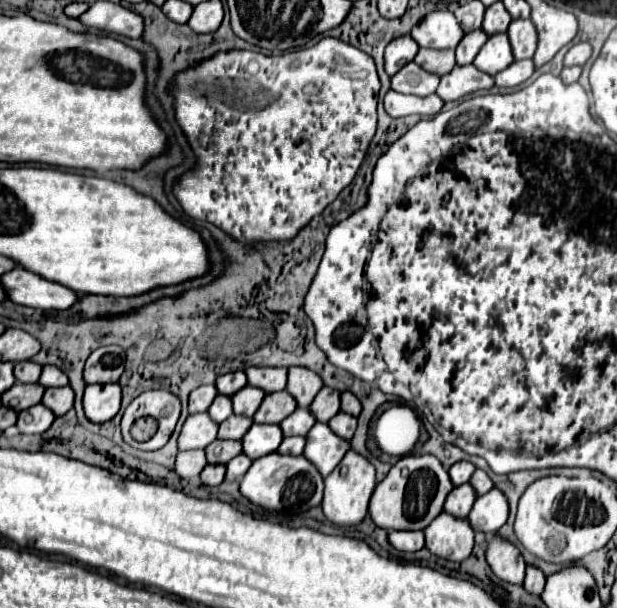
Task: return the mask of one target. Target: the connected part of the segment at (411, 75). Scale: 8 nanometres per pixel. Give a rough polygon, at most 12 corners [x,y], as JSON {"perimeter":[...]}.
{"perimeter":[[416,63],[392,77],[392,89],[428,97],[440,83]]}

